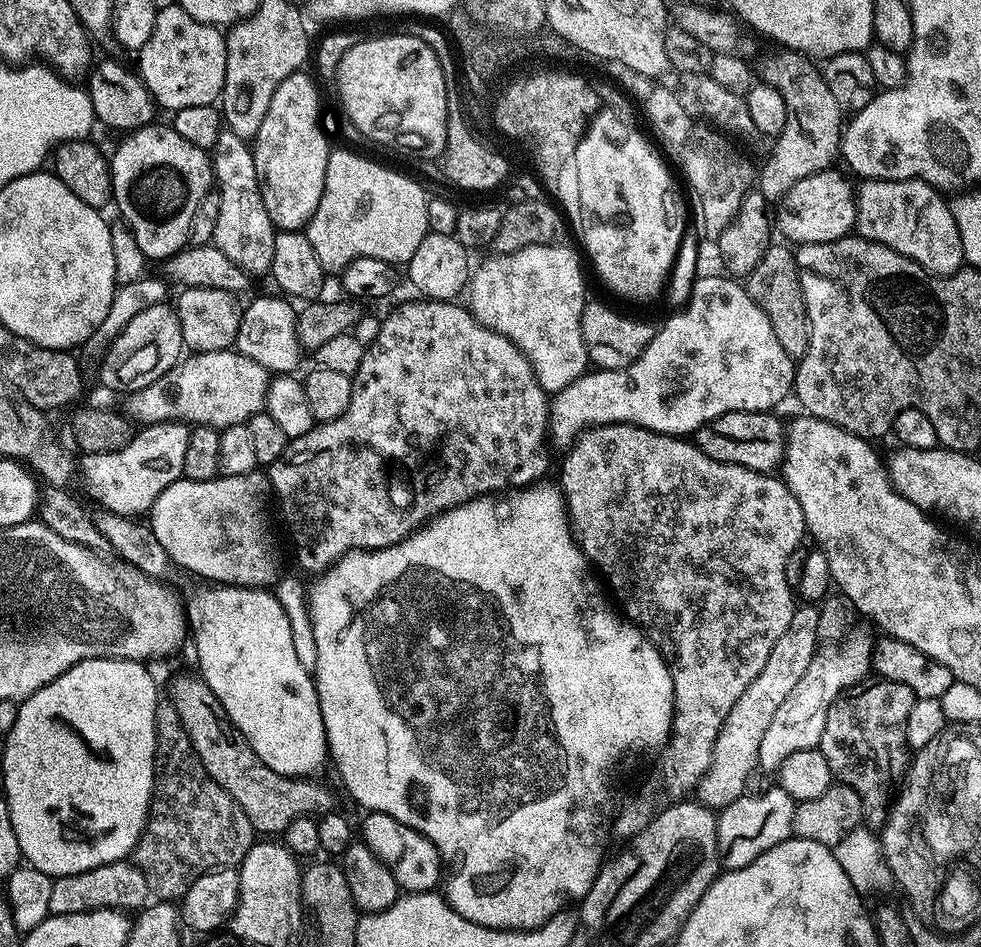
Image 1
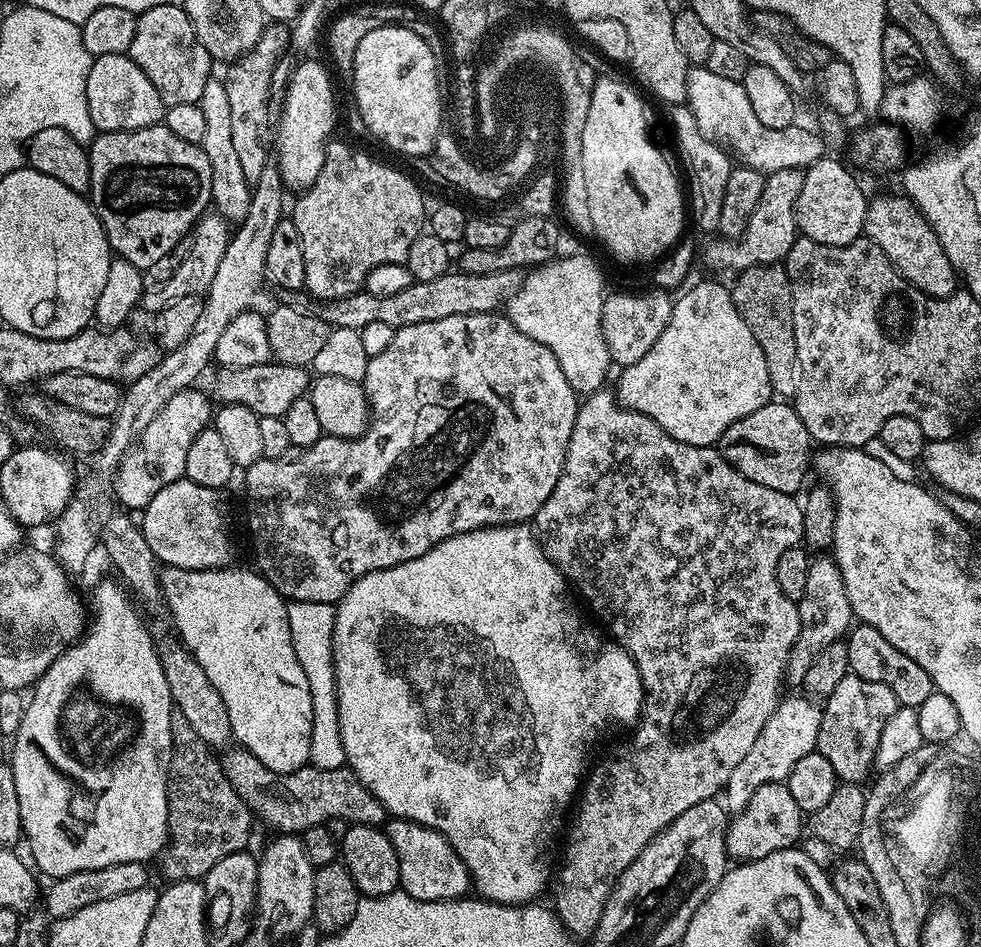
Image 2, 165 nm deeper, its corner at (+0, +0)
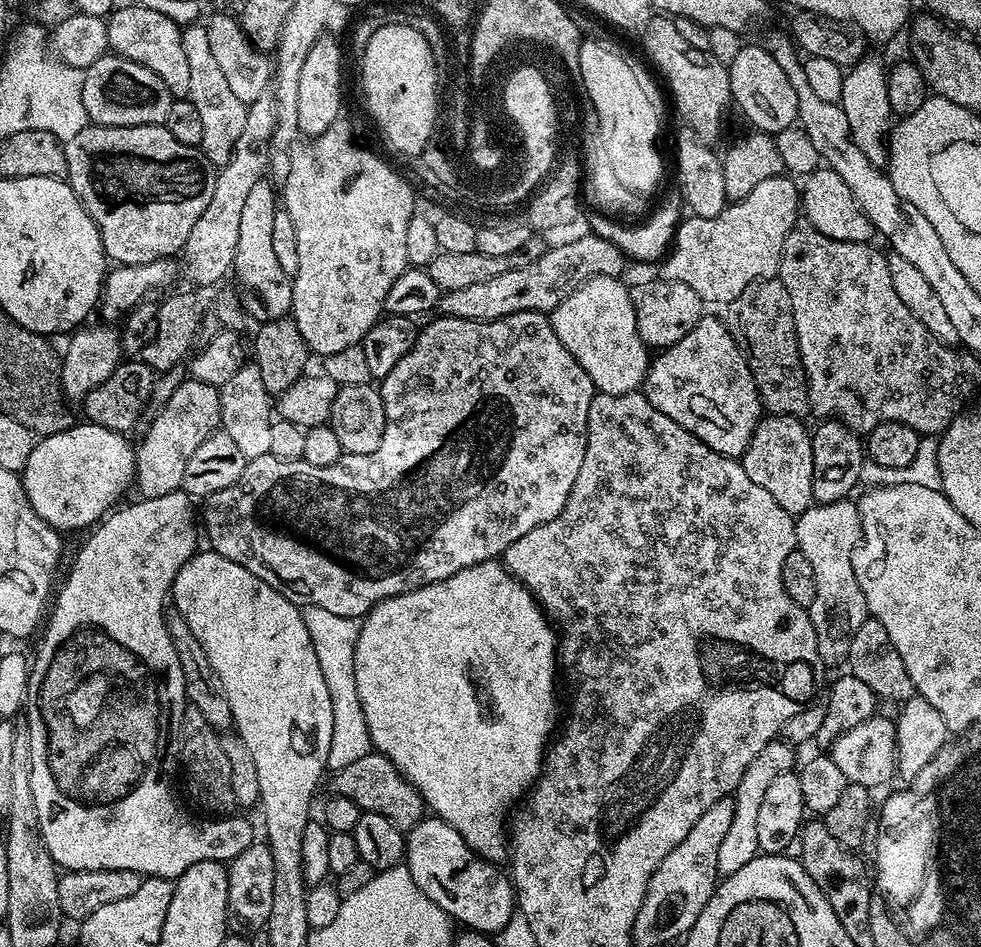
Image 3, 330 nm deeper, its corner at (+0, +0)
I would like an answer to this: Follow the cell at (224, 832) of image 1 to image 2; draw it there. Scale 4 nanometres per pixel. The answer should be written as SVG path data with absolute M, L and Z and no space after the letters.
M180 711L172 713L172 761L168 767L168 843L159 861L165 881L200 880L226 854L245 851L249 847L248 835L252 832L254 813L244 799L230 786L217 753L192 730Z

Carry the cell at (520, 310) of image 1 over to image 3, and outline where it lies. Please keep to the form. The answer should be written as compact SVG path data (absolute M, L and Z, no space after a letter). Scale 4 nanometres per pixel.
M614 276L590 278L579 288L574 289L550 313L552 329L554 334L558 334L558 342L562 342L562 346L566 346L566 350L570 350L570 354L574 354L578 366L582 366L582 370L586 370L586 374L590 374L597 392L606 394L626 394L637 391L644 383L644 375L648 372L650 363L649 349L641 342L636 330L636 315L629 285L624 285L622 281L623 279Z

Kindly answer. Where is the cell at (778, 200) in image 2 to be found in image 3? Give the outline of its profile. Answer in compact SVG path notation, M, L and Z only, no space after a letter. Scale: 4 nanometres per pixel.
M784 174L771 176L754 186L746 198L731 201L722 214L714 218L689 215L682 219L671 247L659 265L659 275L665 280L677 280L690 286L690 290L708 306L726 305L756 280L773 279L780 270L786 234L790 234L802 216L801 191L801 185L795 179Z

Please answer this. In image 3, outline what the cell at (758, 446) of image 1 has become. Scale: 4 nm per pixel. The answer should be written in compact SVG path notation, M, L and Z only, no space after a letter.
M765 415L756 429L752 431L746 446L742 463L750 482L762 486L782 510L797 517L812 507L812 487L814 486L814 458L812 457L812 438L809 429L800 425L794 416Z

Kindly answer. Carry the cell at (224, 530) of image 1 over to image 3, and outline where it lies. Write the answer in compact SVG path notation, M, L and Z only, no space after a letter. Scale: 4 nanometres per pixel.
M177 490L170 494L162 494L162 498L154 498L153 500L137 499L137 504L125 503L123 506L117 507L115 511L104 517L87 533L88 541L80 548L80 553L72 560L72 569L68 572L68 577L64 580L64 585L59 585L58 591L55 593L54 599L50 604L50 611L46 616L46 623L43 625L44 637L40 640L40 645L36 648L36 657L32 656L30 660L30 671L28 674L27 695L26 695L26 719L28 722L28 749L30 750L30 789L33 791L34 806L37 812L37 829L39 839L48 852L50 858L56 866L69 872L77 872L78 870L134 870L140 873L141 877L160 876L164 880L175 881L176 877L182 875L186 870L190 870L190 866L194 866L194 862L206 862L207 860L219 860L227 862L238 858L238 854L242 854L242 850L246 850L246 846L250 846L257 839L256 832L252 829L252 824L244 816L236 816L237 814L224 814L219 818L204 818L208 820L195 820L182 805L176 801L176 792L172 789L172 764L174 768L174 753L177 751L176 735L178 734L178 726L180 719L186 707L184 699L184 679L182 678L182 666L178 663L178 654L174 651L174 644L170 642L170 636L166 630L166 607L164 608L164 600L169 599L172 591L172 583L178 574L178 570L182 570L182 566L186 566L189 558L196 555L198 545L196 543L202 540L202 532L198 527L198 516L192 513L193 497L189 496L183 490Z

